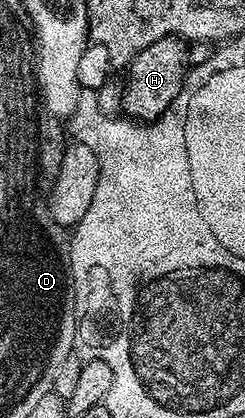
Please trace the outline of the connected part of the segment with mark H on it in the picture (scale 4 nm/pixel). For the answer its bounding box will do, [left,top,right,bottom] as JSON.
[123,36,189,122]

